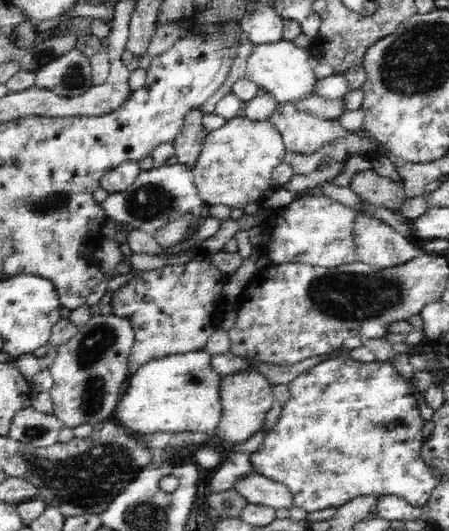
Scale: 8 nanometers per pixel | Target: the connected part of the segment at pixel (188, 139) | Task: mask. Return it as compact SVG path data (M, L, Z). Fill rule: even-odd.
M200 106L191 109L184 118L184 125L174 141L175 156L178 163L193 169L198 161L207 132L202 125L202 111Z

